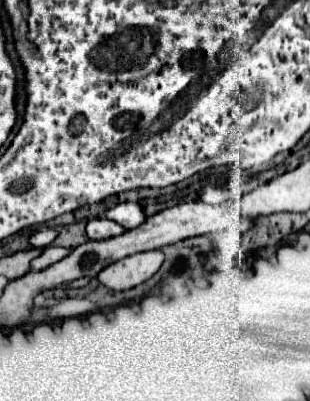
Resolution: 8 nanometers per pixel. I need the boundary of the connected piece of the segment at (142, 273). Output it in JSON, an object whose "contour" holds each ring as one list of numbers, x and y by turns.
{"contour":[[143,251,135,253,131,257,125,257,123,261,115,261,107,265,99,275,99,283,115,289,115,291,125,291,133,289,135,285,141,285,143,281,151,279,157,269,163,263,163,251]]}

